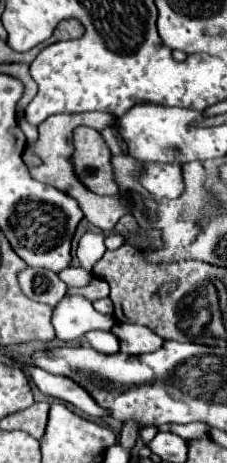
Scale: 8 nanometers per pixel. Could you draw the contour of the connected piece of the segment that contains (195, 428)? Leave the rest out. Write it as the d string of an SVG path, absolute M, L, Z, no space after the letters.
M192 422L189 424L164 424L160 426L158 430L170 430L170 432L176 432L178 436L182 436L184 440L192 440L192 438L202 438L202 436L208 436L208 430L210 426L202 424L202 422Z

